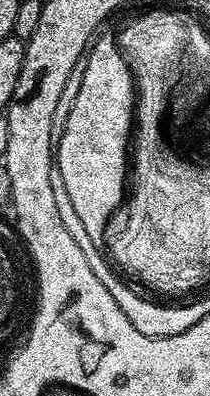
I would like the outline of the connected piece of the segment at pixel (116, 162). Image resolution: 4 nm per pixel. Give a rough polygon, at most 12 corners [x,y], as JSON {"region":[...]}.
{"region":[[92,39],[55,152],[83,229],[104,247],[127,198],[133,73]]}

